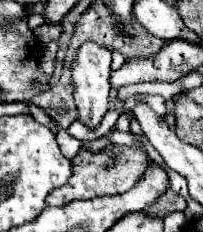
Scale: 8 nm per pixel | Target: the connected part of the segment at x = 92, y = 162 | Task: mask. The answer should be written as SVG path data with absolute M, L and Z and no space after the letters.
M110 146L98 154L80 150L78 156L74 158L74 172L72 178L68 180L68 184L56 188L54 192L50 192L46 196L46 204L48 206L64 206L72 200L86 200L86 198L94 198L94 196L110 196L110 194L122 194L128 188L132 188L140 178L142 172L146 170L148 164L148 156L146 152L140 148L126 148L126 146L114 146L114 152L118 152L118 160L110 160Z

